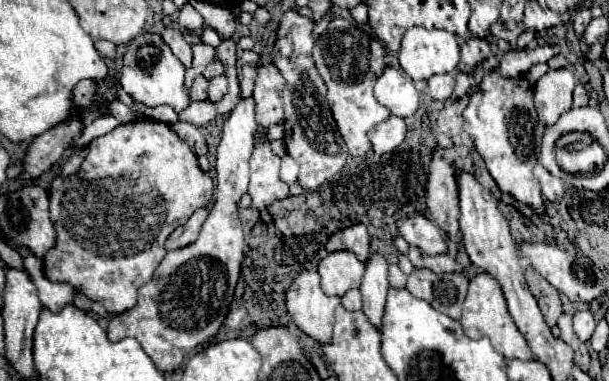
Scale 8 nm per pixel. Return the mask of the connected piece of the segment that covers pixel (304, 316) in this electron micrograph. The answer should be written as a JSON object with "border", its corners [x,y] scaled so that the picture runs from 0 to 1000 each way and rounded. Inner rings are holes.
{"border":[[[521,711],[491,717],[468,764],[468,806],[478,843],[524,900],[544,895],[547,816],[557,795],[557,780],[530,769]]]}

